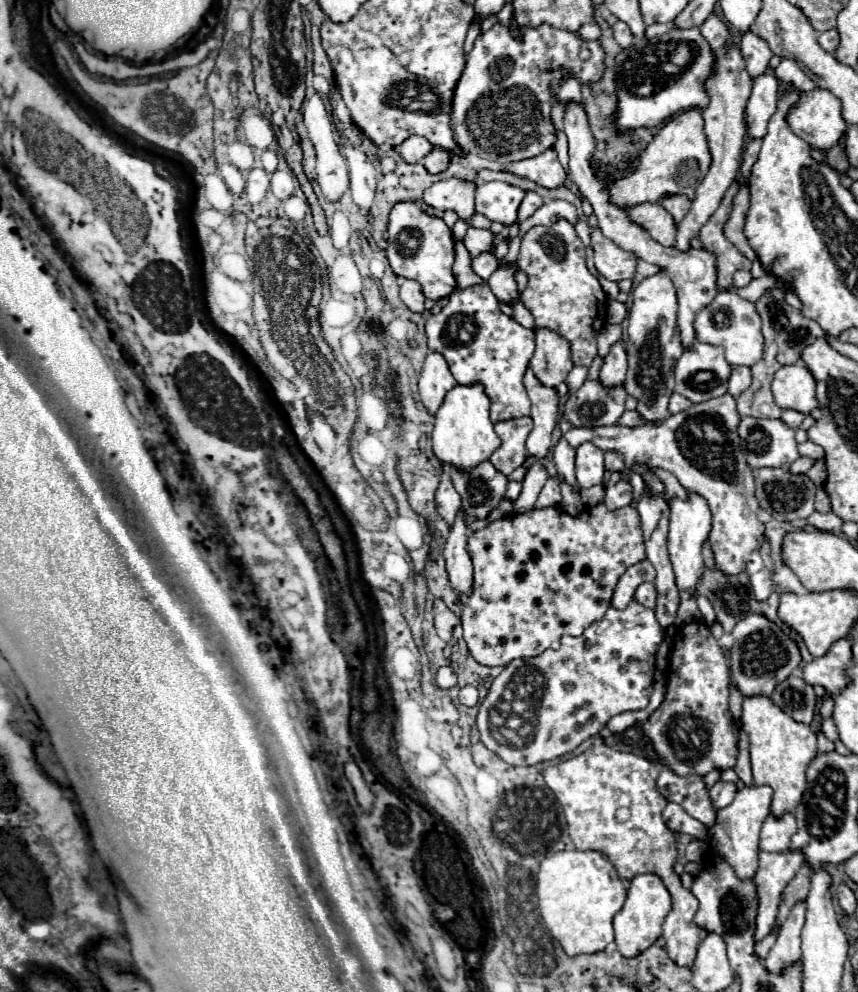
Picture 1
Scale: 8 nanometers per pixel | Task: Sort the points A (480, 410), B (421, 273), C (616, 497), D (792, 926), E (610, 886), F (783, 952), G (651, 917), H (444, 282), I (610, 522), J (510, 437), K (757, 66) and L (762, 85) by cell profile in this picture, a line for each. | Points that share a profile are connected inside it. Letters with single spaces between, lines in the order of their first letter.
A
B H
C
D F
E
G
I
J
K
L

